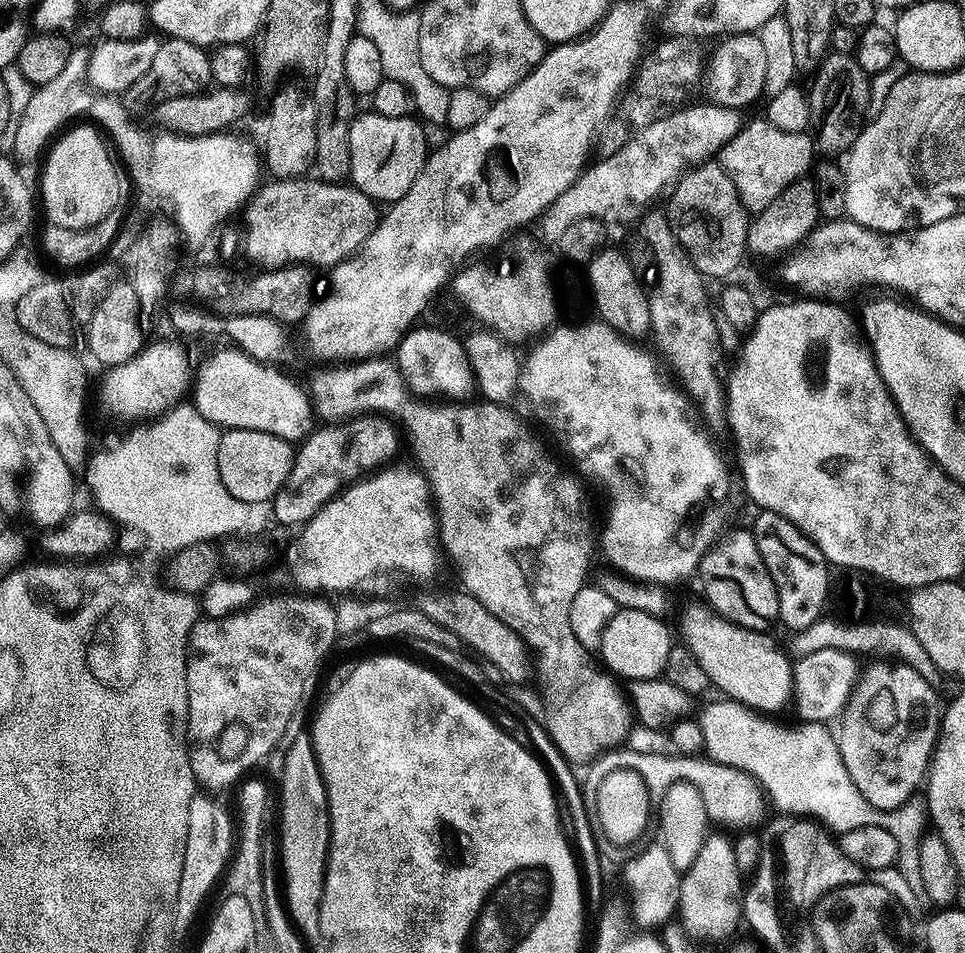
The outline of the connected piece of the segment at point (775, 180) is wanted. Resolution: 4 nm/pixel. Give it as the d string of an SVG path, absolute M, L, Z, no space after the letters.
M760 118L760 120L750 121L749 124L747 121L740 127L738 134L734 134L734 138L730 138L730 142L724 144L718 153L718 163L734 182L738 190L738 198L744 203L749 213L755 214L766 210L766 206L770 206L770 202L774 202L778 194L782 194L799 180L805 179L813 171L812 144L814 148L814 140L810 137L808 132L778 130L778 126L771 124L767 118Z

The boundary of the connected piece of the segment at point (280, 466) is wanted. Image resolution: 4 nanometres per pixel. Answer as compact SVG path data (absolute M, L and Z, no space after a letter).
M245 428L221 431L218 442L218 474L222 478L222 486L226 486L230 495L238 498L238 502L257 506L256 504L267 505L275 500L278 490L290 474L293 459L293 445L274 434Z

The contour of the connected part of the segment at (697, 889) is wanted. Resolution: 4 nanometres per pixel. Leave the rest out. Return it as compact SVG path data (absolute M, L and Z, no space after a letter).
M708 834L701 852L693 864L683 873L680 882L679 919L689 933L700 936L728 936L742 924L742 884L740 888L740 864L736 861L736 848L724 836Z

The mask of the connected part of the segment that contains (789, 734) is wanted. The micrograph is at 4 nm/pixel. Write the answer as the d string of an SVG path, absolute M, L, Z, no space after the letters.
M716 699L720 700L706 705L698 713L707 759L751 776L760 785L767 803L776 807L777 813L811 818L836 834L864 826L884 826L898 841L900 852L896 866L900 868L909 890L920 900L926 898L918 850L928 815L921 801L912 800L895 812L877 811L851 780L842 762L837 737L833 733L831 736L823 723L804 722L801 728L783 728L772 721L775 719L755 712L736 700Z

